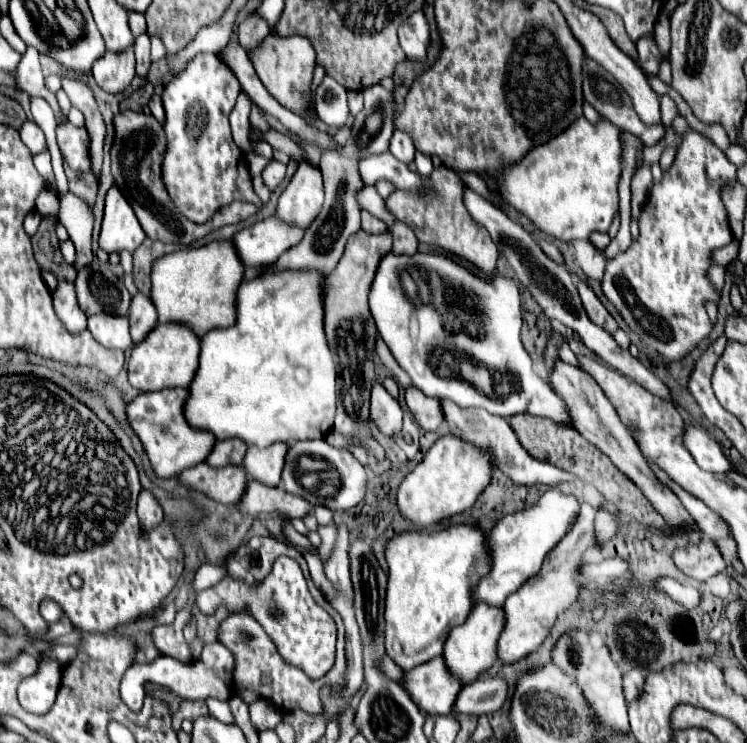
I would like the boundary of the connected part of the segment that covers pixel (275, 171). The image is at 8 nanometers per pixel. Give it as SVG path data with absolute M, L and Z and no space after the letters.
M270 160L270 164L264 168L262 172L262 178L264 178L264 184L274 192L274 188L284 180L286 176L286 166L278 160Z

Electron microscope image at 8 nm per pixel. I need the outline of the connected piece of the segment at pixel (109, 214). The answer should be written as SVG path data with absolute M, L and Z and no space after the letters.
M112 186L106 194L106 210L104 210L104 222L100 232L100 248L106 252L134 252L142 242L146 234L124 198L124 194L118 190L118 186Z

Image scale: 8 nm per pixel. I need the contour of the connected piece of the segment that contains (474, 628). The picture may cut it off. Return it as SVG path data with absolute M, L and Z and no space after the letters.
M478 602L474 606L474 610L470 612L470 618L466 618L464 624L454 626L454 630L450 630L450 636L446 640L444 658L446 658L446 664L450 666L450 670L454 670L454 674L464 678L466 684L474 682L482 672L486 672L496 662L496 658L498 658L496 646L498 646L498 638L504 630L504 624L506 624L506 614L502 608L490 606L486 602Z

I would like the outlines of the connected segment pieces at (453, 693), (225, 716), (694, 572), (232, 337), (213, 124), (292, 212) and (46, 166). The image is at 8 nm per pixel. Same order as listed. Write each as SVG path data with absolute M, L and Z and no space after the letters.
M434 658L404 676L404 688L412 700L428 714L452 714L454 702L464 682L448 672L444 658Z
M208 698L206 702L208 702L210 714L212 714L214 718L218 718L218 720L224 722L224 724L234 724L234 716L232 716L232 712L230 712L228 702L220 702L220 700L214 700L214 698Z
M702 538L698 544L674 550L672 560L682 574L698 582L706 582L710 576L726 570L726 560L710 538Z
M280 270L280 272L264 272L256 276L254 280L242 282L238 290L238 320L230 328L214 328L202 338L202 354L200 354L200 368L190 384L190 398L186 402L186 420L194 428L206 428L210 430L218 440L226 438L240 438L246 444L254 444L258 448L270 446L274 442L296 442L296 440L312 440L312 438L324 438L326 432L334 424L334 412L337 408L336 390L336 363L332 360L332 352L328 348L326 336L324 336L324 286L326 286L326 274L322 270Z
M198 54L188 68L172 78L162 94L166 108L166 136L168 152L162 164L162 180L178 206L178 210L192 222L208 222L216 210L234 200L254 202L262 206L252 188L246 158L234 144L228 124L228 114L242 92L238 78L214 54Z
M298 162L298 170L278 200L276 214L300 228L308 228L324 202L322 174L308 162Z
M49 151L44 152L44 154L36 154L36 156L34 156L34 164L36 164L36 170L46 178L48 188L50 188L52 192L56 192L56 180L52 169Z

